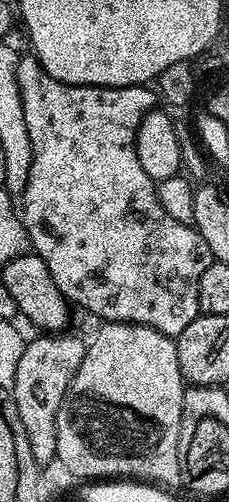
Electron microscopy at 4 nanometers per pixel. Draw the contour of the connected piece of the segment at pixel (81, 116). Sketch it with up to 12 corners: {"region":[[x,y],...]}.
{"region":[[34,56],[29,246],[72,307],[178,338],[213,261],[137,160],[142,86]]}

